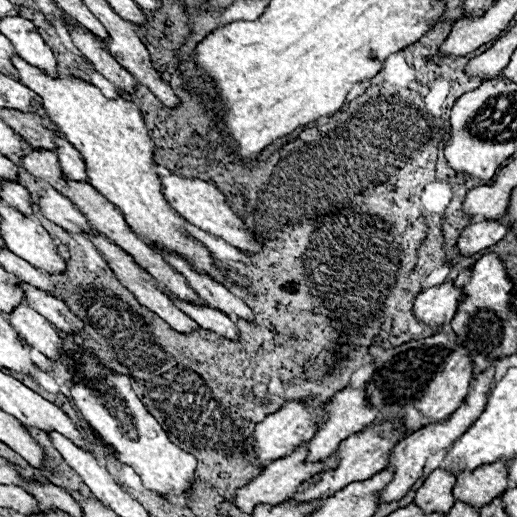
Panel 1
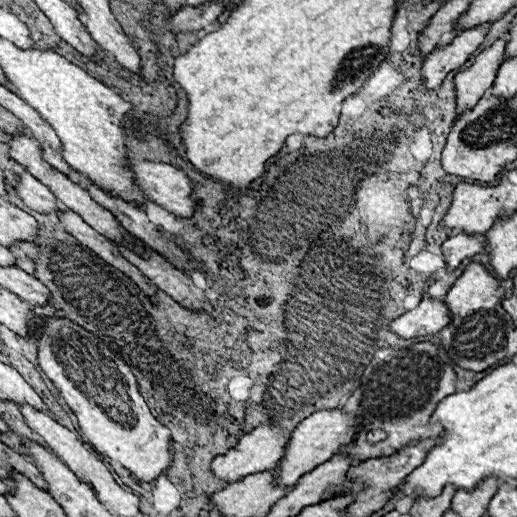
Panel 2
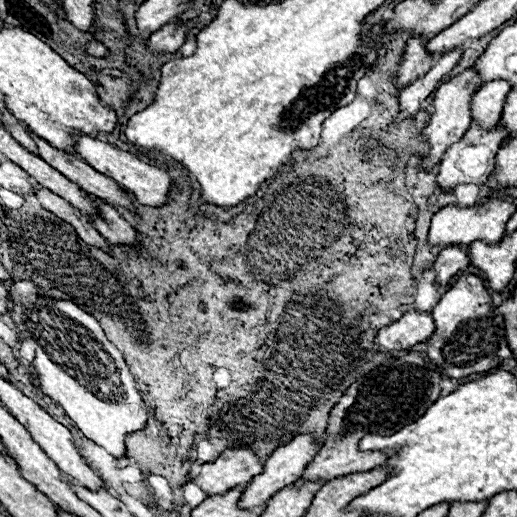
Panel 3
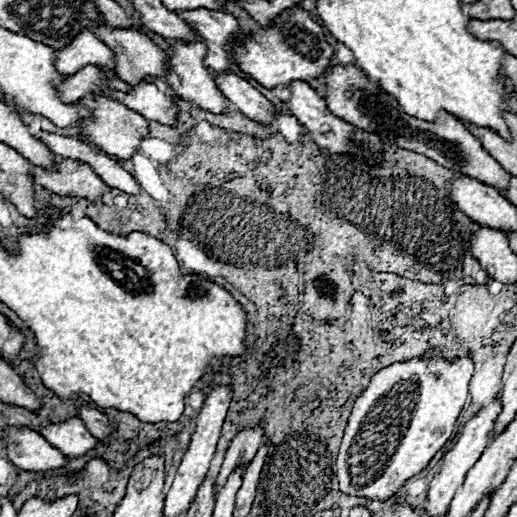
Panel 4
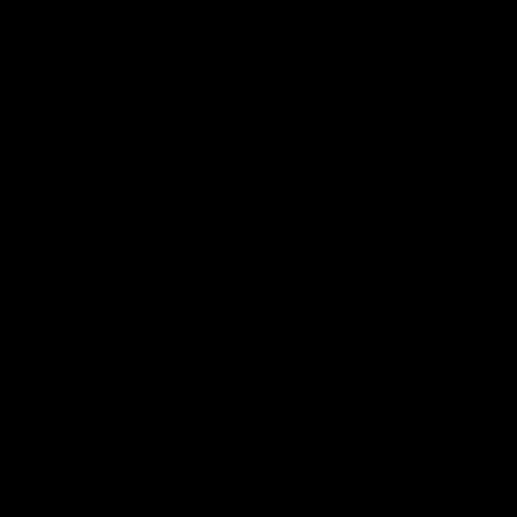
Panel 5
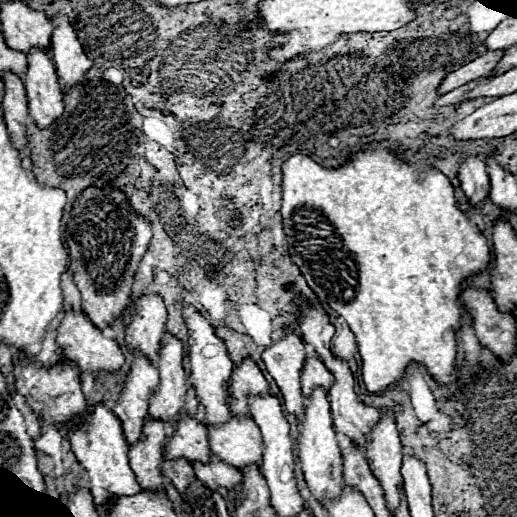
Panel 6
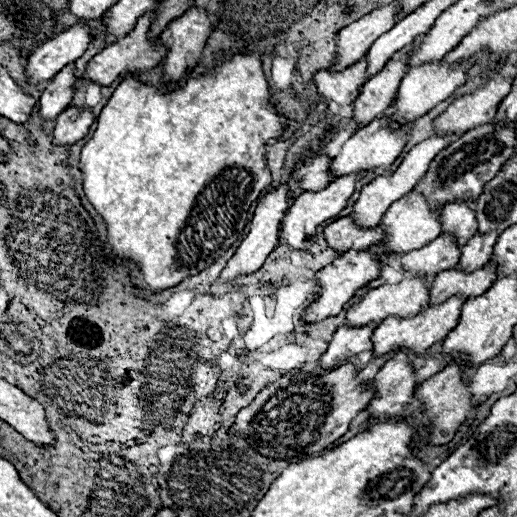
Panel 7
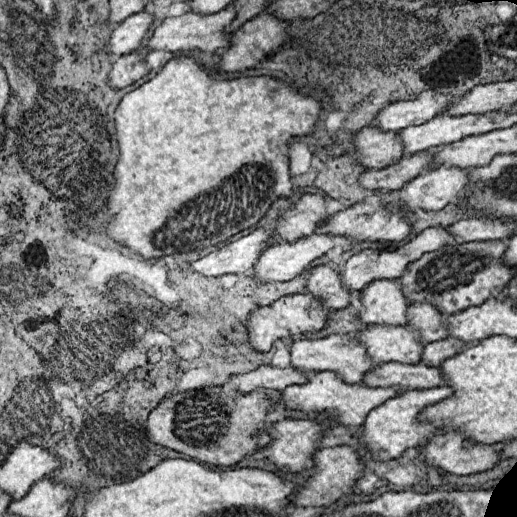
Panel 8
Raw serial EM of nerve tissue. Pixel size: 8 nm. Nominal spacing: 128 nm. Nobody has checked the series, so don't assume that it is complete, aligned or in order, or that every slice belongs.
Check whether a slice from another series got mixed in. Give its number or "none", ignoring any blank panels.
none

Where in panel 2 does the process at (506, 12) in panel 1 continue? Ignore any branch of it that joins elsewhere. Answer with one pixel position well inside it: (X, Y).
(436, 67)

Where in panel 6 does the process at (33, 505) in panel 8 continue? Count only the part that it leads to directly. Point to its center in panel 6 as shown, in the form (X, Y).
(45, 103)

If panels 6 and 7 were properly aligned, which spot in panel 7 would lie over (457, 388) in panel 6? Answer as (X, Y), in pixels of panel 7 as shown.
(282, 23)

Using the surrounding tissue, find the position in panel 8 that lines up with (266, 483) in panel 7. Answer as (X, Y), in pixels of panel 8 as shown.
(169, 464)

